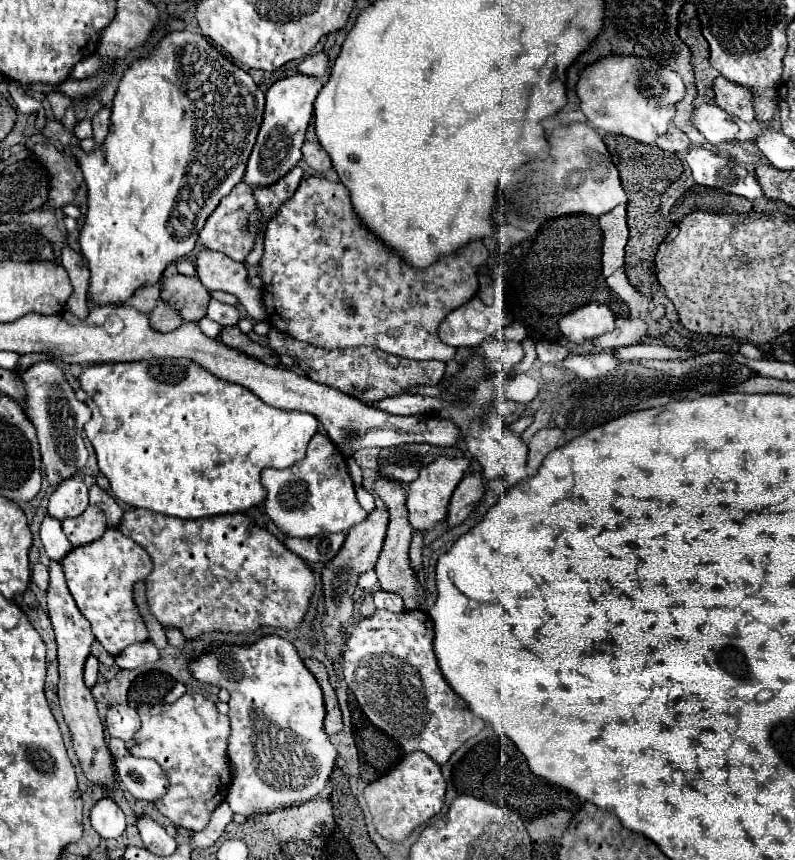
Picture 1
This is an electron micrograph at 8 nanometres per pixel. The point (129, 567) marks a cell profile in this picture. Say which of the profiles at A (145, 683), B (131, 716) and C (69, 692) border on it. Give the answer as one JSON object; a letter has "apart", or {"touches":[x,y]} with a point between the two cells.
{"A":"apart","B":"apart","C":{"touches":[75,601]}}

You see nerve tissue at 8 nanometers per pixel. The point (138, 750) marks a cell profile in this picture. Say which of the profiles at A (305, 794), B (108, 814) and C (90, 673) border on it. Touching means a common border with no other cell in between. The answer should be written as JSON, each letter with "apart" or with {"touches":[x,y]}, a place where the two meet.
{"A":{"touches":[228,744]},"B":"apart","C":"apart"}

